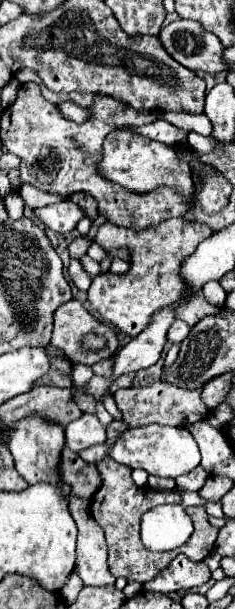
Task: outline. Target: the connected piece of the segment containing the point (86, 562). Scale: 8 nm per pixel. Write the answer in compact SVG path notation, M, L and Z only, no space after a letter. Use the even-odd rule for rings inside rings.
M84 498L70 500L72 518L78 526L76 546L76 572L84 586L112 586L116 578L110 574L106 564L106 540L98 522L88 512L90 502Z

